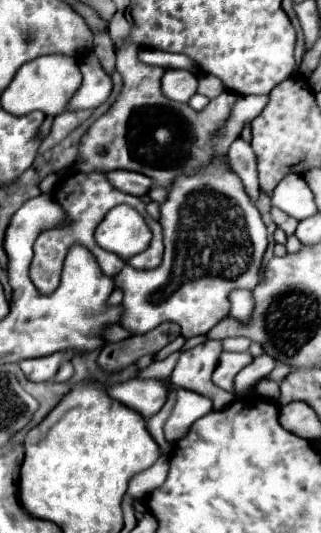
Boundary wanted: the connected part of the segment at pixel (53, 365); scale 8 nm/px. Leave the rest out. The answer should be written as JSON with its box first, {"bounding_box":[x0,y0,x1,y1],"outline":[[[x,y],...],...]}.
{"bounding_box":[19,352,65,382],"outline":[[[55,352],[53,356],[23,360],[23,362],[19,362],[19,366],[21,366],[23,374],[25,374],[31,382],[45,382],[45,380],[51,380],[51,378],[57,374],[63,356],[65,356],[63,352]]]}

